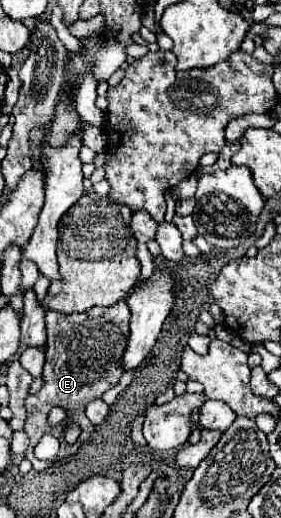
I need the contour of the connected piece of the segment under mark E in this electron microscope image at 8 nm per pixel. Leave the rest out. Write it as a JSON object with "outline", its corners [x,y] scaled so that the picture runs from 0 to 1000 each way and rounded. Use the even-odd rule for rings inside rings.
{"outline":[[[427,581],[399,593],[327,593],[299,604],[256,604],[256,608],[228,608],[206,600],[164,600],[171,666],[164,666],[164,705],[157,705],[157,720],[149,720],[157,739],[128,763],[93,766],[100,809],[93,809],[85,832],[107,844],[107,859],[93,867],[93,886],[114,890],[114,905],[149,909],[149,905],[192,898],[199,890],[221,890],[221,886],[263,878],[270,867],[285,863],[285,855],[327,840],[335,820],[306,809],[299,782],[363,766],[370,755],[384,755],[391,747],[406,747],[427,736],[427,728],[441,720],[441,712],[427,708],[427,697],[434,697],[441,674],[456,666],[456,635],[463,635],[456,624],[463,624],[463,597],[441,581]],[[185,786],[221,786],[242,797],[249,813],[285,817],[292,840],[285,840],[285,851],[263,859],[214,855],[206,882],[185,890],[164,890],[164,898],[135,898],[135,886],[107,882],[107,875],[121,871],[142,844],[192,840],[192,844],[221,847],[221,824],[171,817],[171,797]]]}

